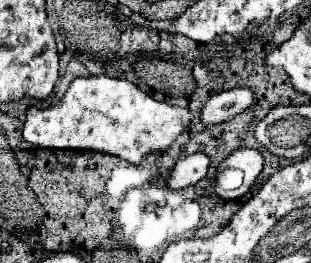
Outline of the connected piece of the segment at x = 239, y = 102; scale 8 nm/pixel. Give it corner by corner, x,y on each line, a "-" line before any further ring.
231,88
207,98
201,106
201,122
203,124
221,124
235,114
247,110
253,102
253,92
249,88

